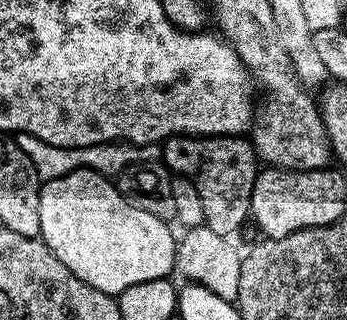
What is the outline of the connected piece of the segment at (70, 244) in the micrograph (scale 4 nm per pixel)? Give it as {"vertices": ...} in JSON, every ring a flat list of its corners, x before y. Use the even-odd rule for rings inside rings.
{"vertices":[[80,169,70,171,56,179,48,179,39,188,39,216,41,229,39,235,54,255,81,281,101,289,107,295,118,297,129,285,141,281,166,279,175,271,176,236,171,236,168,220,153,217,145,209,137,209,125,201,118,186,108,176,98,171]]}

